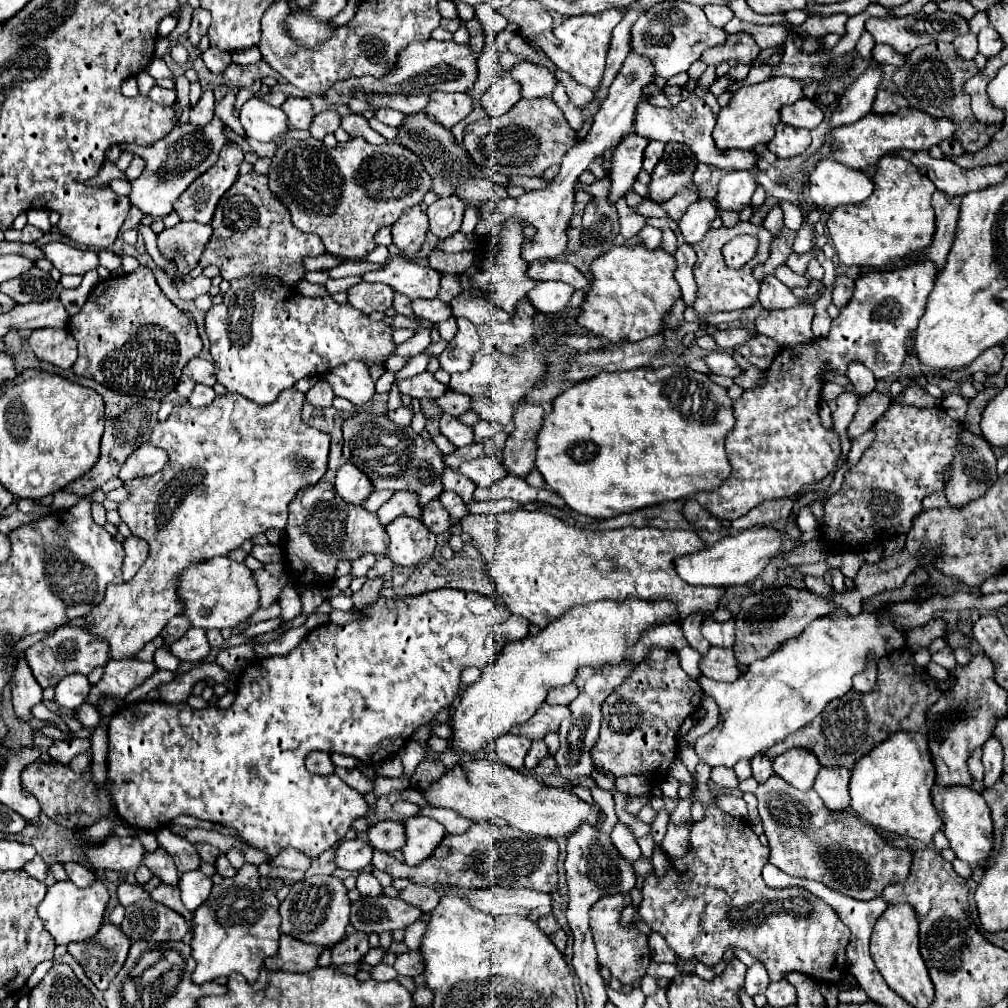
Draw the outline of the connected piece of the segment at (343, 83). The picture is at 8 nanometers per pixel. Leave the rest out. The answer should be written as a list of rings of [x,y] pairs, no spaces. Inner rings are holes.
[[[425,40],[415,42],[403,48],[397,56],[397,68],[391,72],[391,76],[385,76],[383,80],[375,80],[375,76],[363,76],[363,78],[347,78],[335,82],[327,92],[321,96],[329,106],[347,106],[351,98],[361,98],[369,94],[431,94],[435,90],[443,92],[467,92],[473,88],[477,78],[477,58],[471,54],[469,46],[449,42],[437,42],[437,40]]]

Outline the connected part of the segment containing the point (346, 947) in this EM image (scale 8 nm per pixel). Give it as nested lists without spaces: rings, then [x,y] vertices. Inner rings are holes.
[[[353,932],[339,944],[331,948],[331,964],[341,966],[341,964],[353,964],[363,960],[363,956],[369,952],[369,942],[367,934],[363,932]]]

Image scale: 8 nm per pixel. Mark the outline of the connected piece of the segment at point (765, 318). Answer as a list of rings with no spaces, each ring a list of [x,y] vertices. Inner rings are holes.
[[[807,304],[775,312],[763,310],[755,320],[755,328],[759,334],[775,340],[779,346],[793,348],[797,344],[813,342],[813,332],[811,332],[813,316],[815,312]]]

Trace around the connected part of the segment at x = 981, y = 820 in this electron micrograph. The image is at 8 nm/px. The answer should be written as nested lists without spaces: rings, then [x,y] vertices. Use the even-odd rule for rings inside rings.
[[[935,786],[933,796],[935,796],[933,804],[939,808],[943,816],[943,824],[945,824],[943,830],[949,838],[949,844],[955,856],[969,864],[979,864],[987,860],[993,850],[993,820],[991,820],[991,810],[983,800],[983,796],[977,790],[965,788],[965,786],[959,786],[959,788]]]

